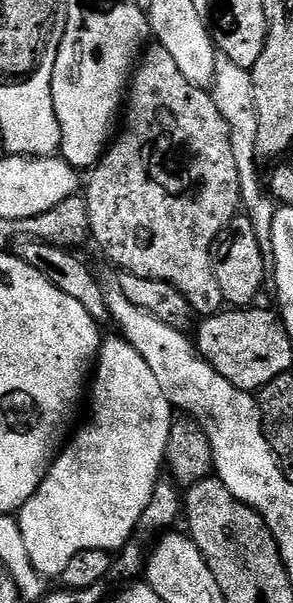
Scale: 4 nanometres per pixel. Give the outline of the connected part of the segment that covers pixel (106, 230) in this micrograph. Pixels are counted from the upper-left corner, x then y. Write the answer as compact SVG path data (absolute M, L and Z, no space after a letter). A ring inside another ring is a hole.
M159 46L144 49L127 89L123 123L100 164L88 176L89 189L84 189L83 195L89 211L91 240L105 251L111 263L118 264L121 272L170 284L187 298L198 317L216 316L226 307L223 290L215 282L213 246L219 233L238 215L239 170L231 151L229 127L223 114L219 114L219 106L215 106L206 89L183 78L167 50Z

